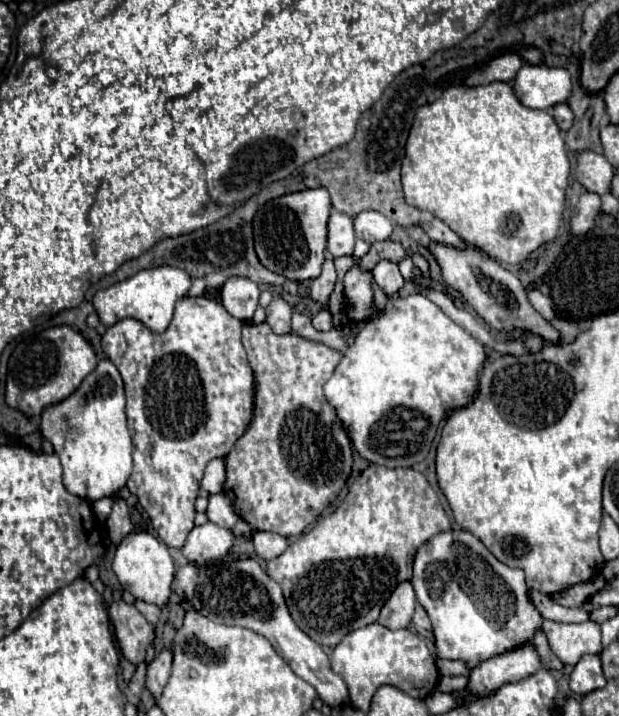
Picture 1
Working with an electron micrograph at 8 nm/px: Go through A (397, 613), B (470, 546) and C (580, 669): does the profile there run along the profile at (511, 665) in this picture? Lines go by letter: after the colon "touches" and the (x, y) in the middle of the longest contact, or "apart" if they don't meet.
A: apart
B: touches (501, 652)
C: apart

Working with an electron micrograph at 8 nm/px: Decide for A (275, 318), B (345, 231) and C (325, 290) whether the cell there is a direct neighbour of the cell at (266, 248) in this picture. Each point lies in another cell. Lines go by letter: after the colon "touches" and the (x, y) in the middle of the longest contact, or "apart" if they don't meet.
A: apart
B: touches (326, 230)
C: touches (321, 267)

